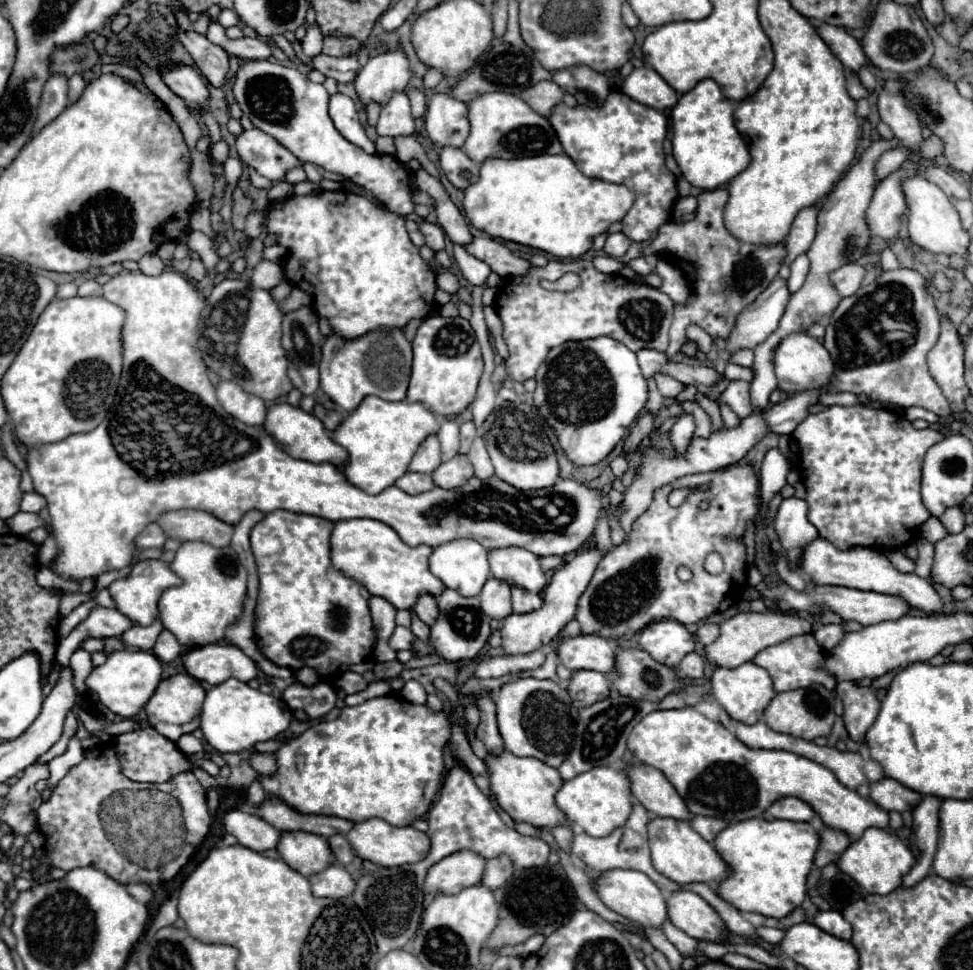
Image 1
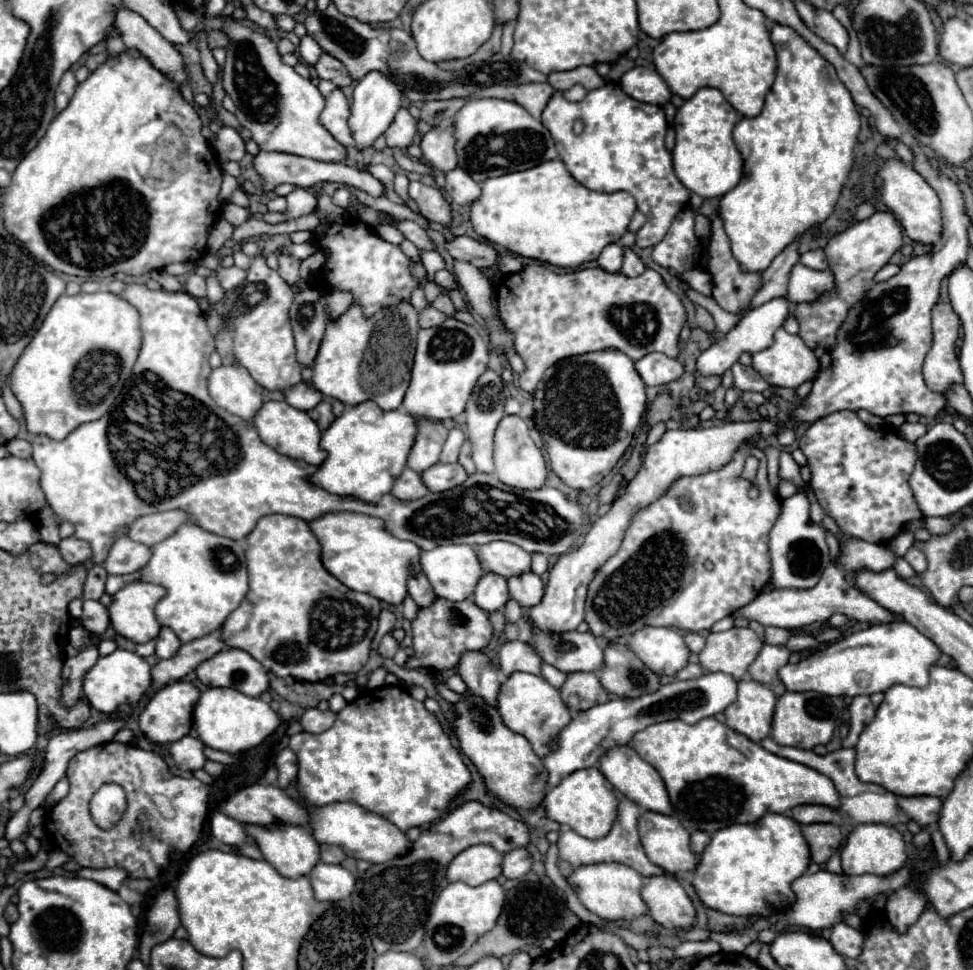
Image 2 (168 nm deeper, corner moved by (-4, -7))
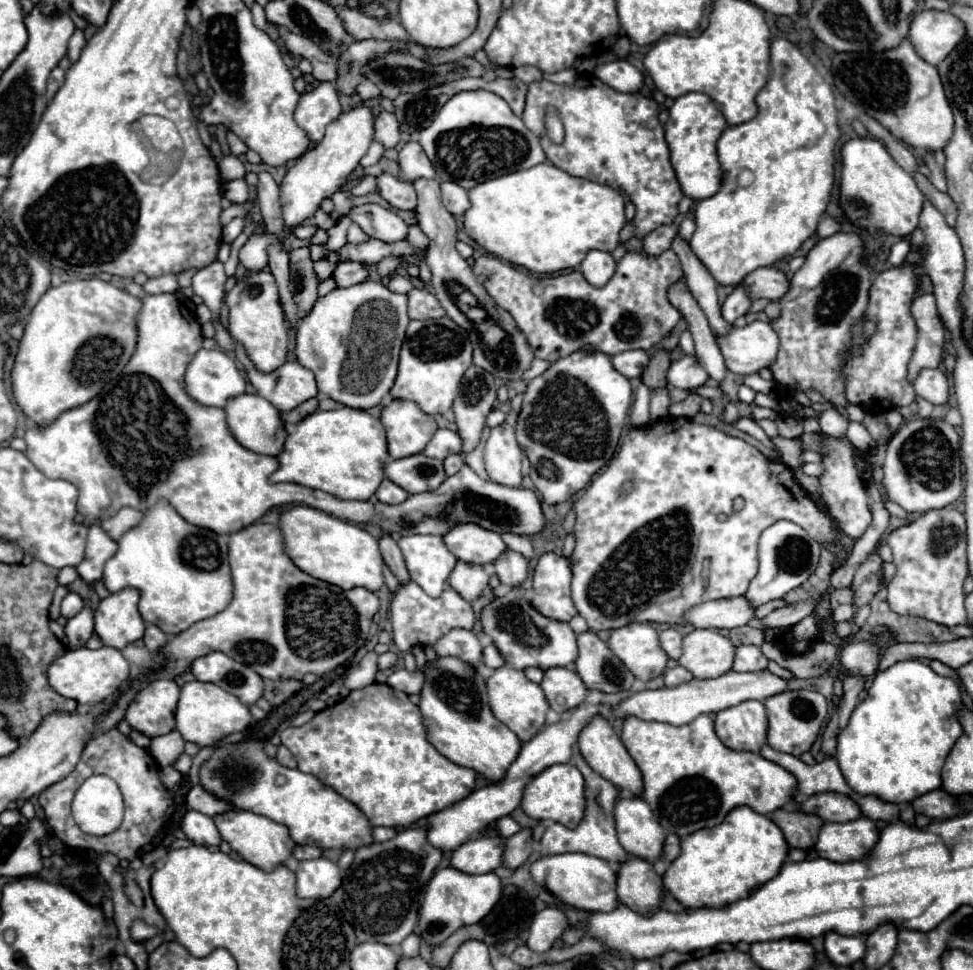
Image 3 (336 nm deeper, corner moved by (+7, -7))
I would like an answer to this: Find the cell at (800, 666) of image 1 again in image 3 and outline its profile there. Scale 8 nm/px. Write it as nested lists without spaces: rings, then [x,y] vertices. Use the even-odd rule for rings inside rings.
[[[737,646],[733,670],[735,672],[755,672],[765,670],[769,664],[769,658],[761,652],[759,646]]]

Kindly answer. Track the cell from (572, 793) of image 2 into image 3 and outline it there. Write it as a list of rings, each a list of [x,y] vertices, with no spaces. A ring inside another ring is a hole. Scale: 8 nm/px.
[[[557,764],[535,776],[527,788],[521,802],[527,816],[535,820],[551,820],[563,826],[577,826],[585,816],[585,778],[573,764]]]

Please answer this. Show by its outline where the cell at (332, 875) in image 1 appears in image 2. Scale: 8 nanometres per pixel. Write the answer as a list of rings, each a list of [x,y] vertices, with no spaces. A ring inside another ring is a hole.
[[[318,862],[308,874],[316,900],[344,900],[354,890],[354,876],[344,866]]]

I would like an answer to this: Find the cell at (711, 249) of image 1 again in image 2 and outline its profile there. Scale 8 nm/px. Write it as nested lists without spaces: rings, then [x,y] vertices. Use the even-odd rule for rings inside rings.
[[[714,214],[714,216],[710,216],[710,220],[712,220],[712,238],[706,246],[706,270],[714,276],[714,294],[712,296],[720,308],[724,308],[728,312],[740,312],[740,310],[748,308],[750,298],[760,290],[762,278],[760,278],[760,274],[744,272],[740,268],[740,264],[736,262],[736,258],[730,252],[730,242],[728,242],[728,236],[722,228],[720,216]]]

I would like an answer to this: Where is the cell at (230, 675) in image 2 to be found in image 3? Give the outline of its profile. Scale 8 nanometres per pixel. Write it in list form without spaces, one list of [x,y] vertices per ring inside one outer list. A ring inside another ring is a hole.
[[[211,652],[197,658],[191,664],[191,672],[199,682],[213,682],[249,706],[255,704],[263,692],[261,676],[223,652]]]

